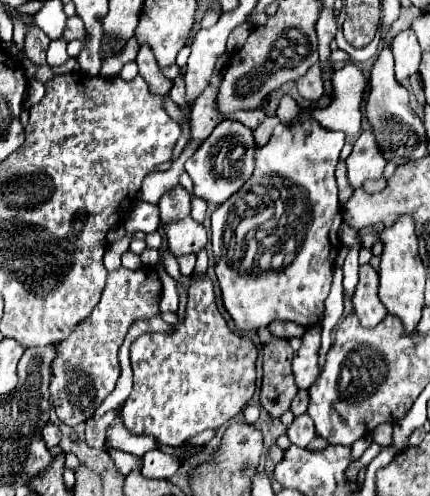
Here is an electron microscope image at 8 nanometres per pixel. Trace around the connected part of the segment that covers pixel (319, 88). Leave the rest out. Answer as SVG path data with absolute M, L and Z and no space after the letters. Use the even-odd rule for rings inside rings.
M319 64L311 66L311 70L303 78L299 78L297 90L299 90L299 96L305 100L319 100L323 96L323 80L321 80Z

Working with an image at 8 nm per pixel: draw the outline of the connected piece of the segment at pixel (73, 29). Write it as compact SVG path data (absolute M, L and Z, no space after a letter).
M71 16L67 18L67 26L65 26L65 34L63 40L71 42L71 40L83 40L85 38L85 26L81 22L79 16Z

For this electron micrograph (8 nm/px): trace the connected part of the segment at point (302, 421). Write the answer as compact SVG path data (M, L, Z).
M301 414L301 416L295 416L293 424L289 426L287 430L287 436L291 440L291 444L299 446L299 448L307 448L307 444L317 436L315 434L315 426L311 422L311 416L309 414Z

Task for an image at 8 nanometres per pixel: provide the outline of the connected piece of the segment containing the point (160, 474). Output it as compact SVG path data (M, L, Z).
M149 450L143 456L143 476L147 478L171 478L179 470L181 462L159 450Z

